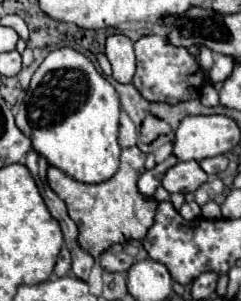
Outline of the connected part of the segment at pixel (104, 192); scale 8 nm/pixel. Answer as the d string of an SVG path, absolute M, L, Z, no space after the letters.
M138 147L122 149L116 175L96 185L80 183L68 177L66 173L62 173L60 169L48 167L48 185L66 203L68 215L78 225L78 231L80 231L78 243L92 257L100 257L100 253L114 243L124 243L128 239L142 239L146 231L152 227L156 203L146 201L136 187L140 173L146 171L144 159L146 159L146 153L142 153Z

